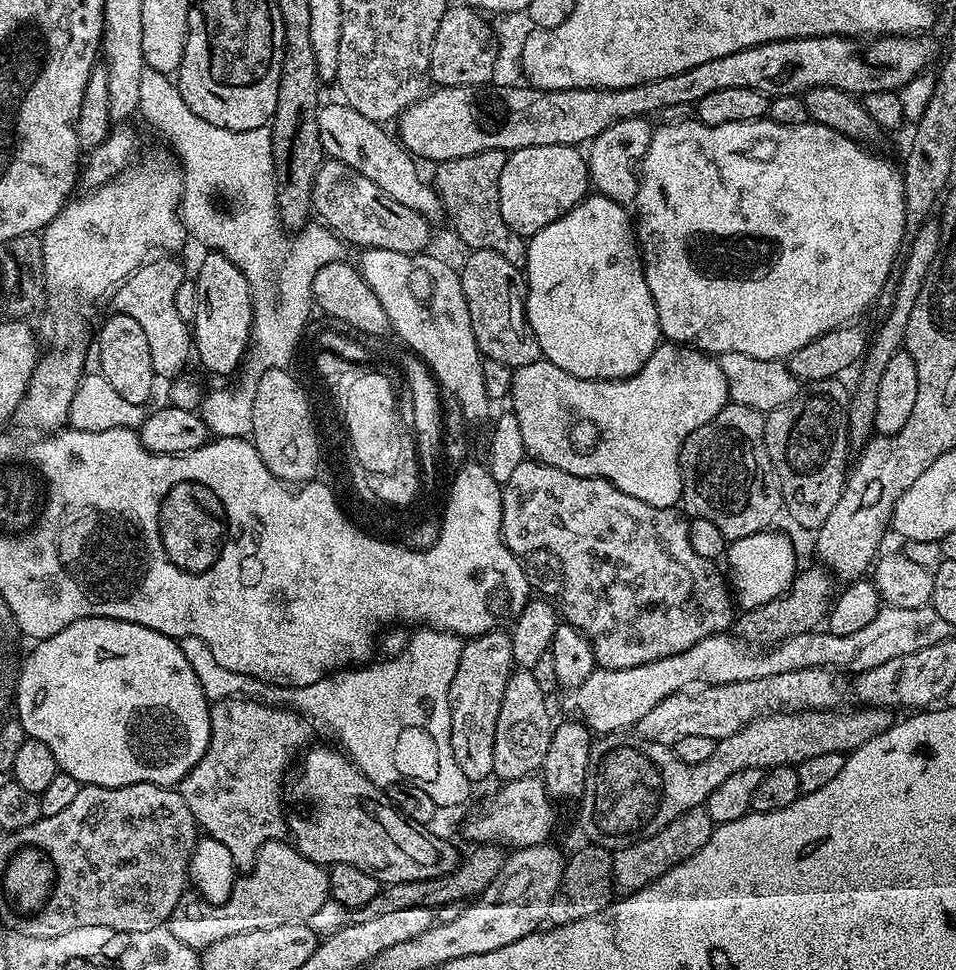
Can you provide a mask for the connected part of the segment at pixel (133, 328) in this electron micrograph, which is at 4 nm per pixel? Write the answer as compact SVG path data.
M113 311L112 316L104 320L104 325L96 332L96 352L94 348L94 360L100 363L99 375L114 386L115 392L126 402L147 405L152 396L152 383L158 380L154 366L150 362L149 343L146 342L146 333L134 318L126 314Z

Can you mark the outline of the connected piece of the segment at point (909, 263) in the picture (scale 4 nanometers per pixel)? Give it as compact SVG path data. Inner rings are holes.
M928 219L919 228L915 229L916 236L906 248L903 257L904 269L900 272L900 281L896 284L896 293L892 296L892 305L884 316L876 336L871 337L868 351L864 353L862 363L859 365L860 377L856 380L856 389L851 389L848 397L848 443L853 449L863 449L864 445L874 436L874 414L878 410L878 385L882 383L882 373L886 371L886 365L890 358L904 348L904 335L906 334L906 322L910 322L910 310L914 310L914 302L918 302L918 294L926 282L926 274L930 274L930 266L940 249L940 223L935 219Z

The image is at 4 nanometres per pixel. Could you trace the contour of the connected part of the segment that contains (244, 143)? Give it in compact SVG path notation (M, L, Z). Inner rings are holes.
M145 67L142 74L139 115L145 116L166 139L172 143L176 151L175 159L182 169L184 193L180 199L180 221L184 224L185 233L192 236L204 247L204 250L220 252L246 278L252 295L252 339L246 353L246 363L242 372L249 378L260 376L271 368L288 368L292 355L300 344L300 335L308 324L308 315L314 312L312 287L314 274L335 260L345 259L344 248L339 236L327 227L312 228L305 226L295 234L289 234L280 222L280 210L276 206L276 175L272 161L272 129L265 126L258 130L242 130L231 132L218 126L210 126L210 122L202 122L190 106L182 98L177 81L169 73L158 72ZM215 196L225 196L236 203L233 212L223 212L216 205Z

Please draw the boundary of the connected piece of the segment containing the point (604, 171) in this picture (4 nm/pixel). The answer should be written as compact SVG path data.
M635 116L634 118L626 118L622 122L614 122L614 126L610 126L606 130L602 130L602 134L598 134L586 148L586 159L588 161L588 174L590 184L599 195L610 198L614 202L625 206L635 205L636 191L640 185L638 179L638 154L643 154L650 146L652 141L653 125L648 125L647 119Z

